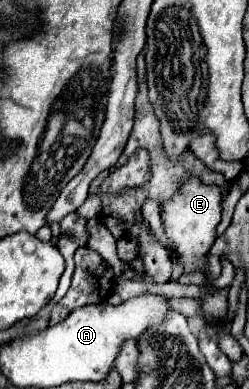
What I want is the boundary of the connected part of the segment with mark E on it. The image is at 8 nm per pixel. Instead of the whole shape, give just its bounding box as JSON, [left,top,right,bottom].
[161,180,223,274]

